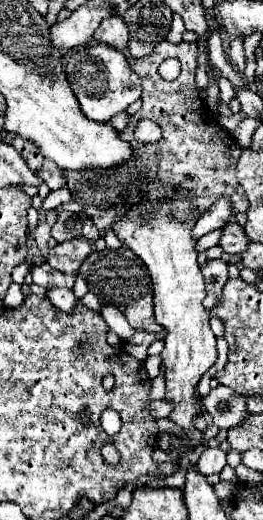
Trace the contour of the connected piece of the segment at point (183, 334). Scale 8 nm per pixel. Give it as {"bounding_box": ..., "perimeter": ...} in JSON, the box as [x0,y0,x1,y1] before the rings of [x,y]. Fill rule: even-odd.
{"bounding_box":[114,189,218,451],"perimeter":[[[178,189],[174,199],[154,205],[130,207],[128,217],[114,223],[114,233],[146,263],[154,283],[154,319],[160,327],[166,329],[164,351],[160,355],[166,379],[164,399],[174,405],[168,419],[182,429],[184,437],[180,439],[188,443],[186,451],[194,451],[204,439],[204,433],[198,431],[194,425],[194,417],[200,413],[202,407],[196,385],[218,357],[216,337],[208,323],[208,311],[202,305],[206,289],[202,271],[196,261],[196,241],[190,235],[198,217],[200,213],[194,209],[192,197]],[[146,207],[150,207],[150,211],[146,219],[142,219],[142,209]]]}

